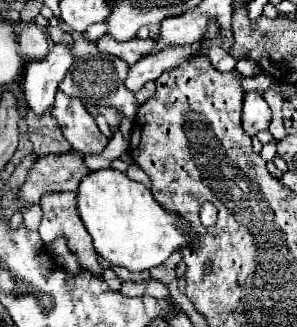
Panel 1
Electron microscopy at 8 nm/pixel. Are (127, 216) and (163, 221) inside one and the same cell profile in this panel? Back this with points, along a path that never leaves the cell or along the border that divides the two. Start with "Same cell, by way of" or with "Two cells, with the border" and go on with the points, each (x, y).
Same cell, by way of (145, 220)

